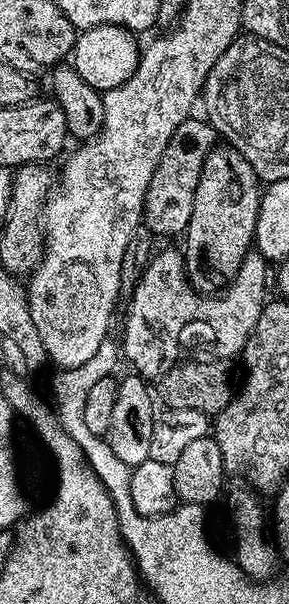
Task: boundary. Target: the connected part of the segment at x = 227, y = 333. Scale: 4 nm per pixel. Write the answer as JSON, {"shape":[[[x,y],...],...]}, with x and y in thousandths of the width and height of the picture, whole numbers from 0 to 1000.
{"shape":[[[869,412],[855,421],[848,421],[848,430],[834,434],[834,442],[820,447],[820,457],[806,462],[792,464],[785,474],[761,485],[699,485],[682,480],[654,465],[651,455],[640,452],[640,430],[633,427],[630,417],[623,414],[612,416],[557,416],[543,424],[533,425],[529,430],[519,432],[516,437],[498,437],[498,449],[491,452],[491,459],[474,469],[474,475],[464,477],[453,493],[446,497],[446,517],[433,522],[433,575],[426,568],[426,588],[446,593],[446,601],[464,616],[484,621],[491,627],[505,631],[543,631],[581,619],[602,603],[616,599],[637,589],[637,581],[651,578],[651,575],[713,575],[723,581],[740,581],[740,589],[751,591],[792,591],[779,588],[820,588],[830,589],[837,583],[844,583],[848,573],[855,571],[855,565],[869,558],[869,545],[882,545],[882,531],[896,531],[896,518],[910,518],[910,512],[917,510],[924,500],[924,490],[917,490],[917,480],[927,478],[931,469],[938,475],[938,449],[931,455],[934,437],[924,430],[907,424],[886,412]]]}

